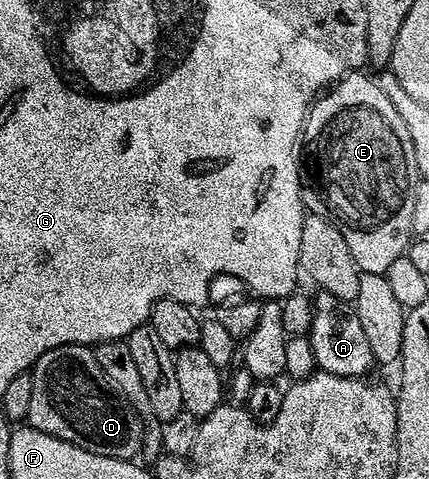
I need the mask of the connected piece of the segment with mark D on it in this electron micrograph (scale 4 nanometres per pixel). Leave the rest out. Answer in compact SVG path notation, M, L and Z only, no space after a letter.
M67 344L66 346L58 346L54 350L46 350L46 354L42 354L38 358L38 362L33 364L31 369L32 387L30 397L30 410L28 411L28 418L26 421L27 427L37 428L42 434L50 434L54 438L60 438L62 442L70 442L75 448L82 450L90 450L90 454L102 454L110 458L118 458L119 460L132 460L141 455L140 443L142 443L142 434L144 433L144 425L141 417L136 415L135 408L129 404L125 396L120 395L116 390L116 385L106 378L106 374L102 370L102 366L98 366L96 361L96 353L87 344Z

